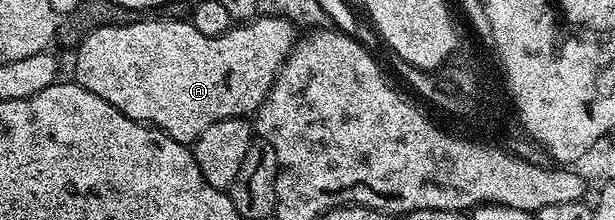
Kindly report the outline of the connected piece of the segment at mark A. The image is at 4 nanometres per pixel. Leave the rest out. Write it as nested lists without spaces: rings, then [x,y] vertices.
[[[256,16],[225,31],[224,34],[216,38],[197,32],[197,28],[193,28],[193,24],[189,20],[185,22],[148,20],[146,22],[138,22],[137,24],[129,24],[128,26],[97,28],[89,36],[85,36],[83,43],[74,51],[75,74],[73,74],[73,78],[79,85],[84,86],[89,92],[93,92],[93,96],[101,96],[101,100],[113,104],[113,108],[121,111],[126,118],[132,118],[134,122],[150,124],[156,130],[164,130],[169,137],[178,142],[193,144],[201,136],[201,132],[205,132],[205,128],[209,128],[209,124],[217,124],[226,118],[242,118],[254,115],[262,107],[263,103],[267,101],[267,94],[275,82],[275,77],[279,75],[280,68],[283,67],[283,63],[291,55],[291,50],[297,41],[297,33],[295,34],[297,26],[294,21],[285,17],[268,17]]]

